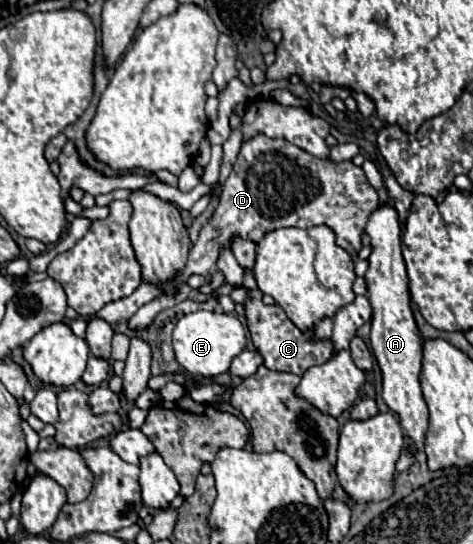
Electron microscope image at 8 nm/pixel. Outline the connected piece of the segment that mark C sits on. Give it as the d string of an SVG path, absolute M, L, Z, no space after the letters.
M251 290L251 298L249 302L245 302L245 318L247 318L247 326L249 326L249 334L251 340L255 344L255 348L259 350L259 354L265 360L265 366L269 370L279 370L279 372L293 372L297 376L303 376L311 366L317 364L325 364L331 354L333 354L333 344L327 340L323 342L313 342L311 340L311 332L301 332L289 318L287 314L277 306L265 306L261 302L259 290Z

